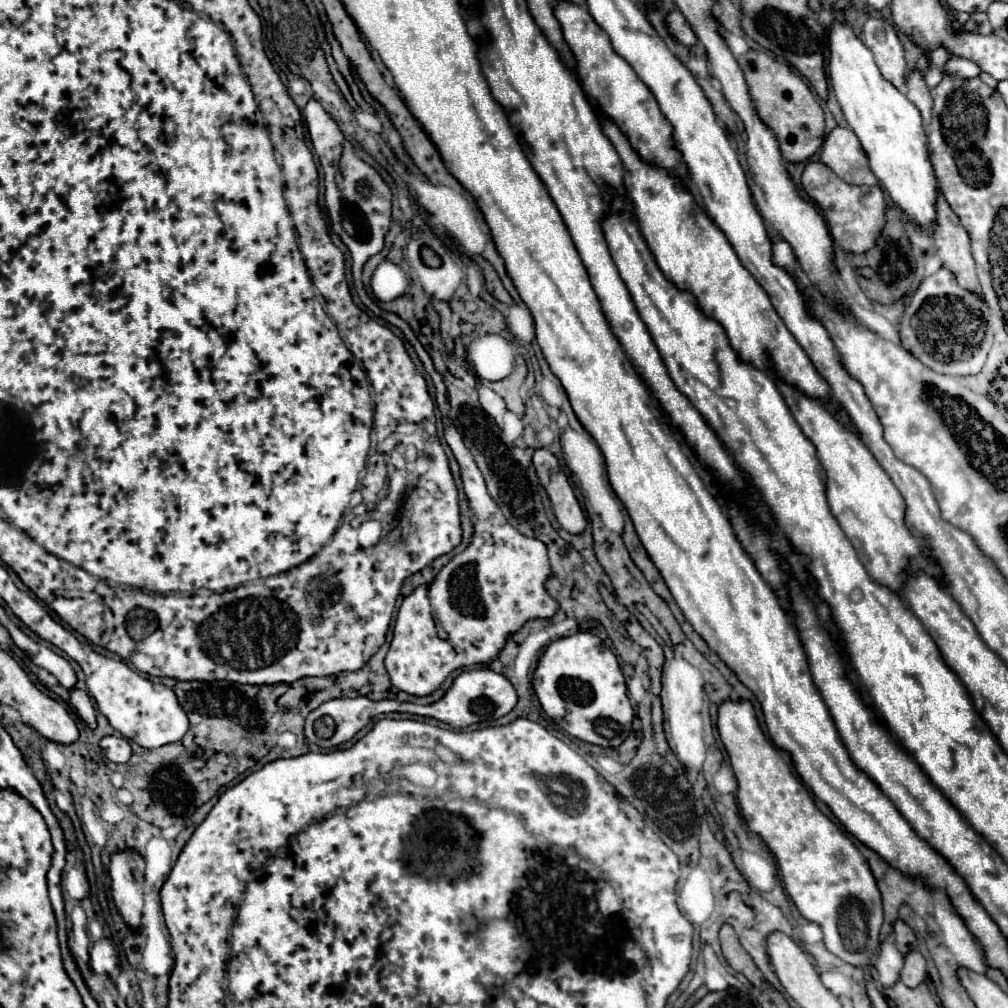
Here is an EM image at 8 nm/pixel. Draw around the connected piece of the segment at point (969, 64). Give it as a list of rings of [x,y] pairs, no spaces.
[[[949,59],[943,67],[943,75],[947,77],[959,77],[959,79],[971,79],[971,77],[977,77],[981,73],[981,69],[973,63],[973,61],[967,61],[967,59]]]

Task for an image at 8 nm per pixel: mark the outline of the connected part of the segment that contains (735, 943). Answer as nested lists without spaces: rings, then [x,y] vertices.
[[[723,925],[721,931],[719,931],[719,941],[721,941],[721,951],[723,951],[723,957],[725,961],[737,971],[737,973],[743,973],[751,985],[755,987],[761,987],[765,985],[765,977],[763,973],[757,969],[757,965],[753,963],[753,959],[749,957],[749,953],[741,947],[739,939],[737,939],[737,933],[731,925]]]

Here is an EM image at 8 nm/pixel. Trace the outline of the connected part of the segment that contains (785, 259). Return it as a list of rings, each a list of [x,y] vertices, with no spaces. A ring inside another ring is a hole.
[[[769,233],[769,239],[773,243],[773,257],[775,257],[775,263],[785,267],[789,273],[795,271],[795,255],[793,255],[793,249],[789,247],[787,241],[783,241],[781,237]]]

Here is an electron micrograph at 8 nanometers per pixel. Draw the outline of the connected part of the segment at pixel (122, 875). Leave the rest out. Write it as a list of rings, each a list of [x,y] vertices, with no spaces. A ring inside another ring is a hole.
[[[135,849],[111,853],[109,859],[111,895],[125,925],[133,931],[141,927],[143,917],[143,883],[145,859]]]

